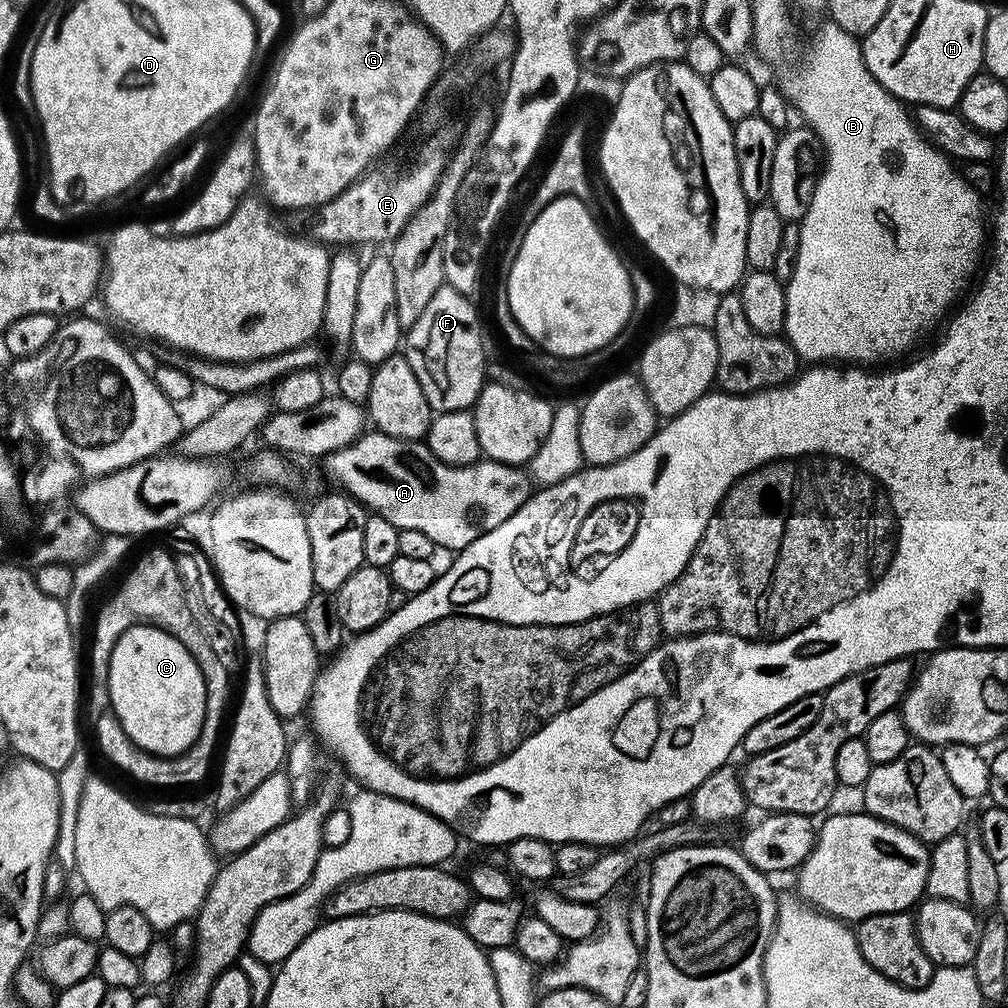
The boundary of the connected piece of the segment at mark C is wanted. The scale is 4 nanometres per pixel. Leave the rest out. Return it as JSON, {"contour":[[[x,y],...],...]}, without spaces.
{"contour":[[[139,624],[120,635],[110,658],[108,685],[112,699],[111,711],[115,712],[117,718],[119,718],[122,730],[126,730],[128,737],[144,751],[152,753],[153,756],[182,756],[201,739],[200,728],[204,725],[204,711],[206,710],[206,686],[202,678],[202,670],[198,666],[198,662],[194,662],[194,658],[186,650],[186,646],[179,644],[176,637],[166,634],[161,628],[154,628],[151,624]]]}

